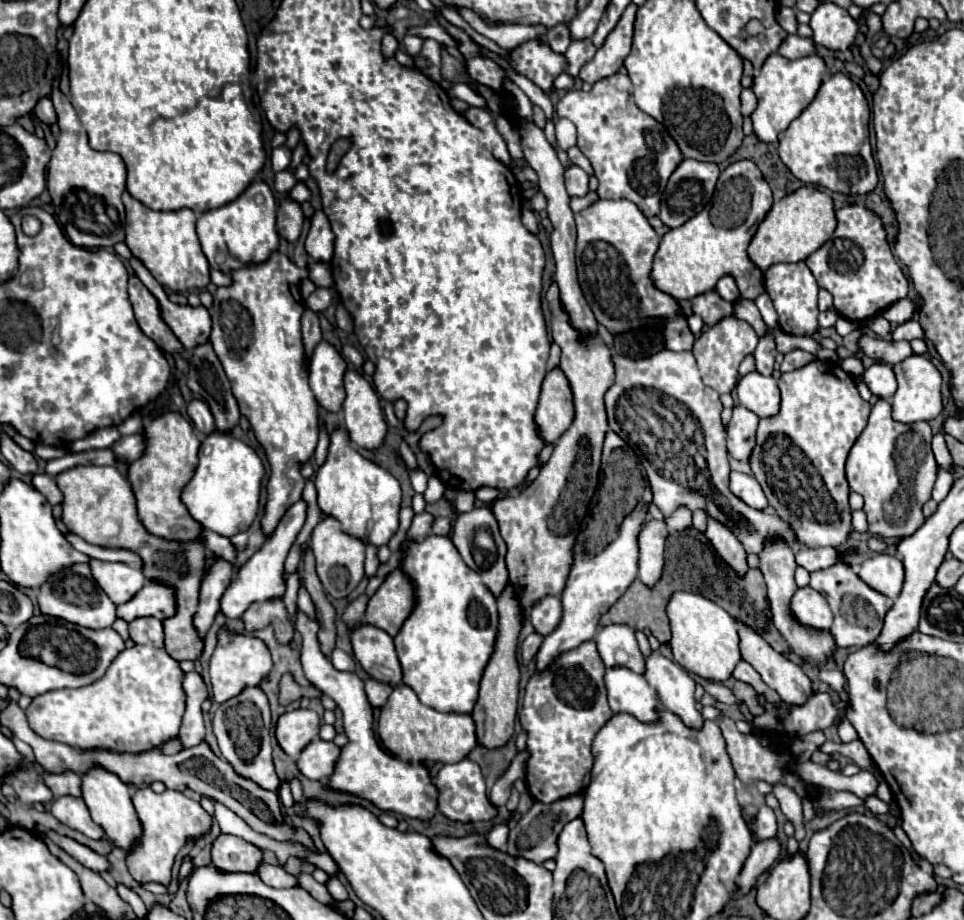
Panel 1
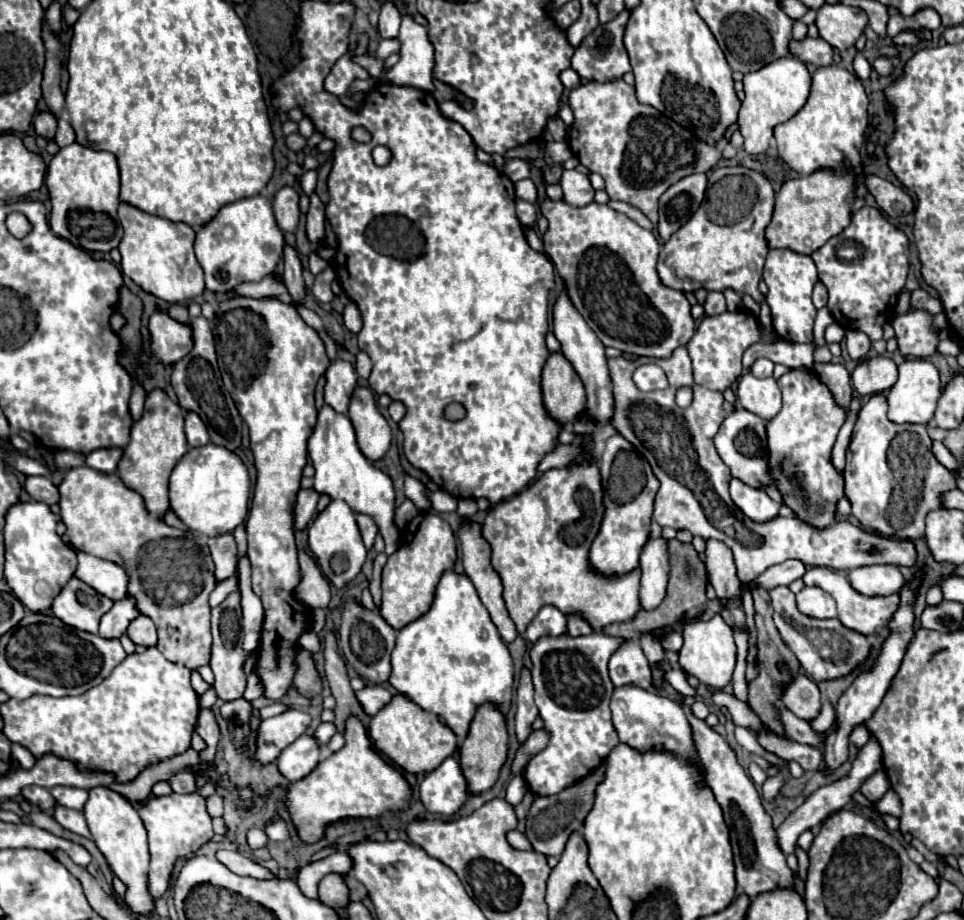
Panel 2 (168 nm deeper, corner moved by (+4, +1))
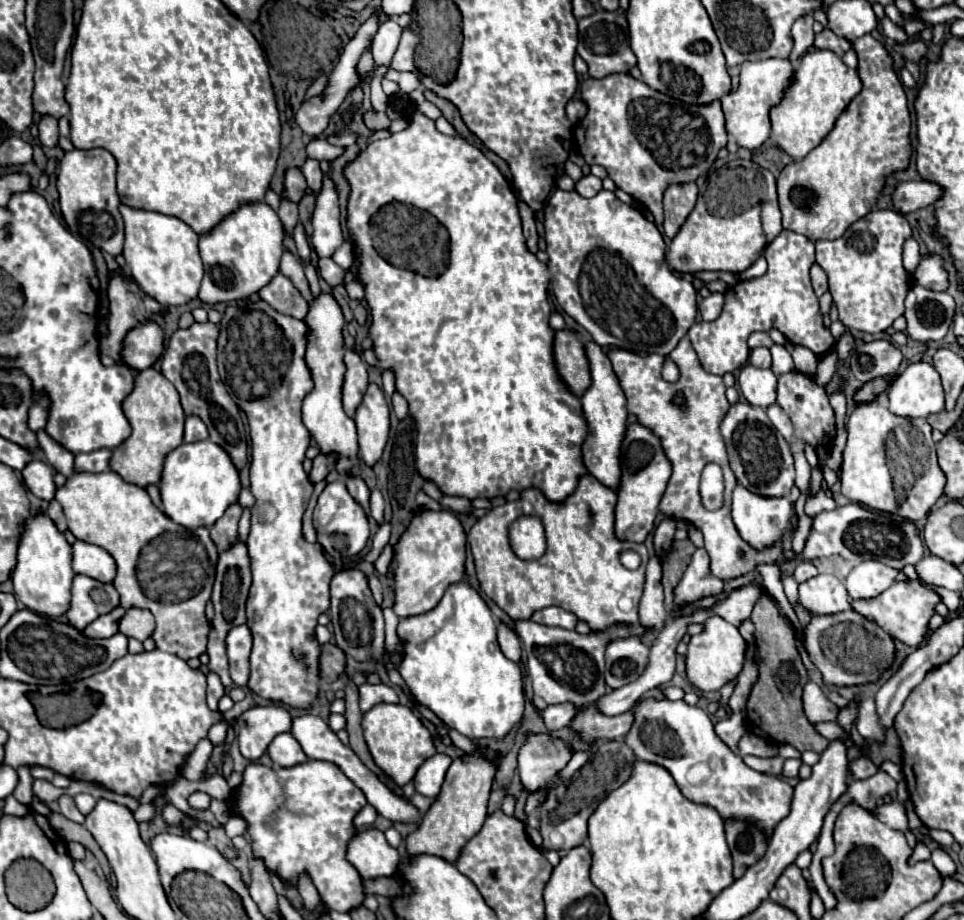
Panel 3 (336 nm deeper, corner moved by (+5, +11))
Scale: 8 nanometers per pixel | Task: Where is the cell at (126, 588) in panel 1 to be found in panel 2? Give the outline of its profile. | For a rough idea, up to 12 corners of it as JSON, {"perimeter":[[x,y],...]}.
{"perimeter":[[77,553],[75,577],[113,601],[129,577],[117,563]]}

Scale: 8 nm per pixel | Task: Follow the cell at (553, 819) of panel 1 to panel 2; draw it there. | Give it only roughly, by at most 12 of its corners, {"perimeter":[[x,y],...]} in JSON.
{"perimeter":[[603,769],[551,797],[537,797],[525,835],[559,857],[581,829]]}

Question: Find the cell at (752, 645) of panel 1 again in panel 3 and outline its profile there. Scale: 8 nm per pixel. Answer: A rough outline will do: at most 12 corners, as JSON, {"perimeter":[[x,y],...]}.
{"perimeter":[[816,683],[804,685],[802,703],[810,723],[834,721],[838,707]]}

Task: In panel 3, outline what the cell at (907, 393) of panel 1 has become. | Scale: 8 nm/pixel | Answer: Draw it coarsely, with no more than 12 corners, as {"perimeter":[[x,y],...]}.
{"perimeter":[[910,363],[892,381],[888,409],[928,417],[944,409],[940,375]]}

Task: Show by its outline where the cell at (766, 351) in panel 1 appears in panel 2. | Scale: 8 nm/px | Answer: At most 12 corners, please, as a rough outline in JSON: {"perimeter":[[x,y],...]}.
{"perimeter":[[757,359],[751,365],[755,377],[771,377],[773,363]]}

